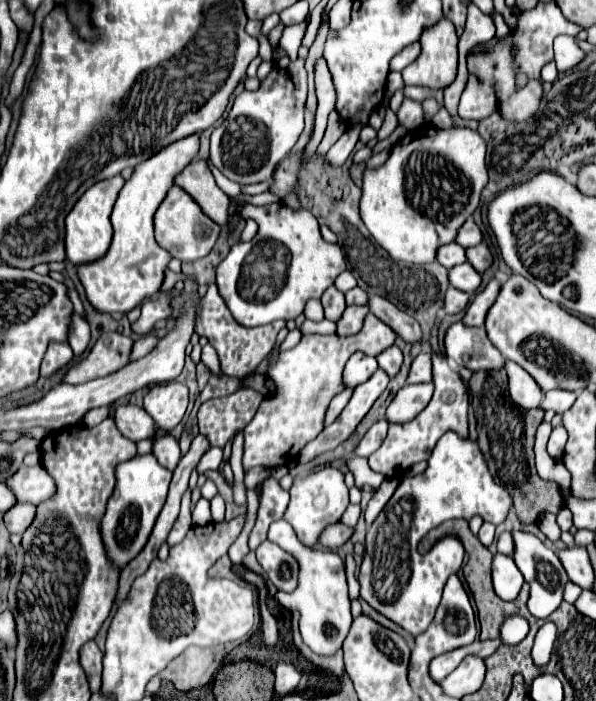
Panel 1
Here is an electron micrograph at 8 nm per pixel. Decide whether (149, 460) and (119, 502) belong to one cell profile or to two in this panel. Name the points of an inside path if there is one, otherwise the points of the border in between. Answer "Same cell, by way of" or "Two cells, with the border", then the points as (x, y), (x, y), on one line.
Same cell, by way of (136, 484)

